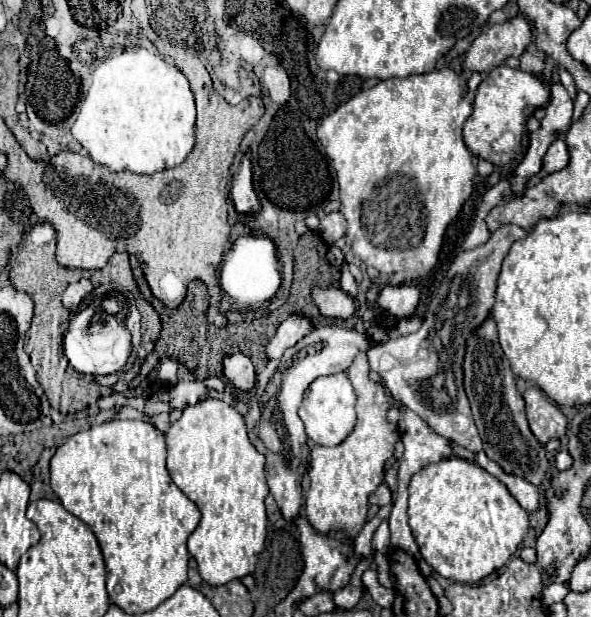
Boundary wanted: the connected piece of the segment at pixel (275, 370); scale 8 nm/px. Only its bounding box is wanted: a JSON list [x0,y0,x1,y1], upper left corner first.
[243,326,371,522]

